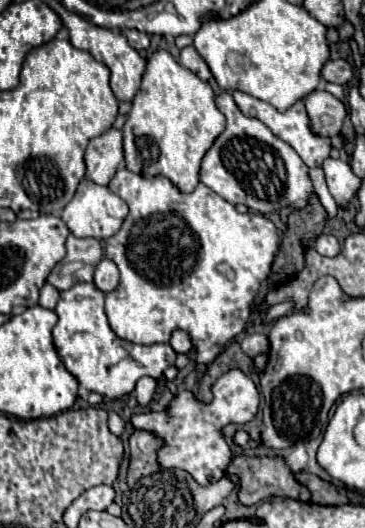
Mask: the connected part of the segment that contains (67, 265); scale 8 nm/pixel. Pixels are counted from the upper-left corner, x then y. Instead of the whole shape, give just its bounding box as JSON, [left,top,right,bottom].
[47,238,103,290]

